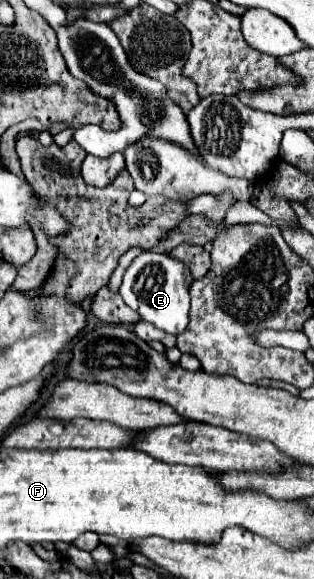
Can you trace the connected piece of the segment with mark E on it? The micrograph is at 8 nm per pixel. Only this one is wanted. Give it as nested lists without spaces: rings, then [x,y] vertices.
[[[141,253],[133,259],[127,267],[119,293],[123,295],[125,303],[133,307],[145,321],[157,325],[165,333],[179,335],[189,325],[189,285],[193,277],[189,269],[169,257],[167,253]]]

